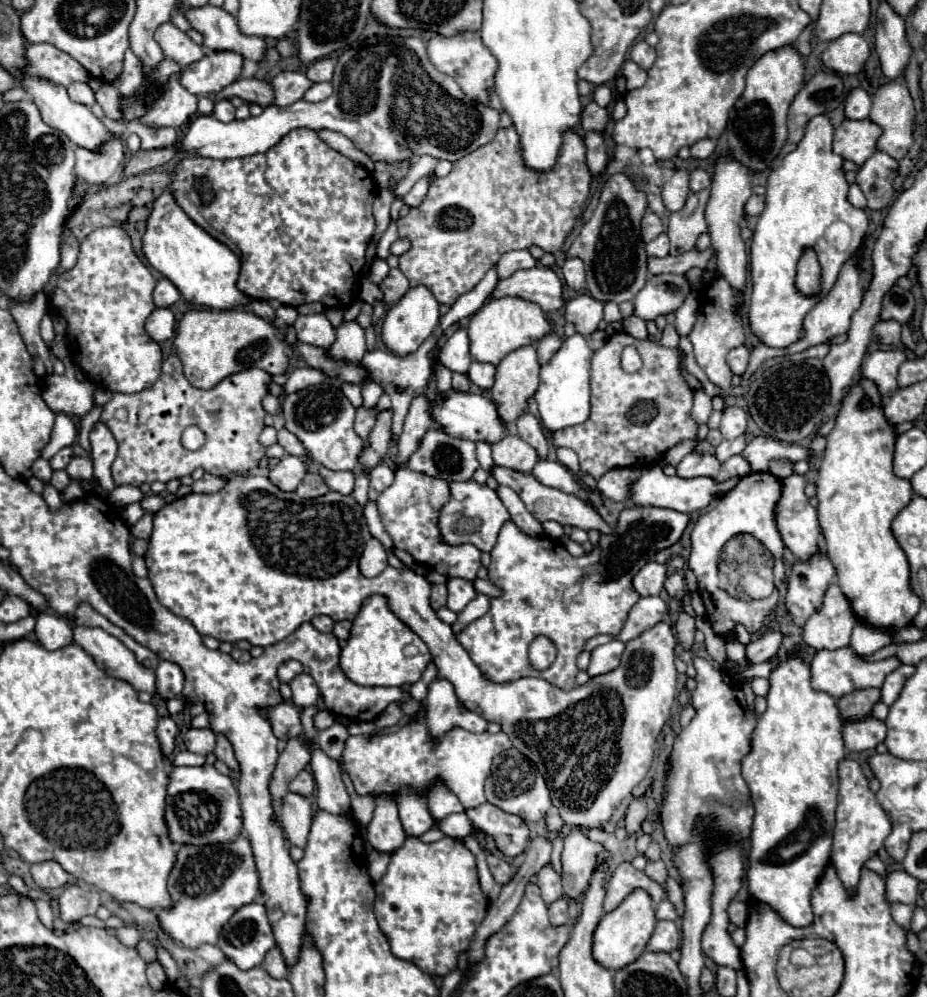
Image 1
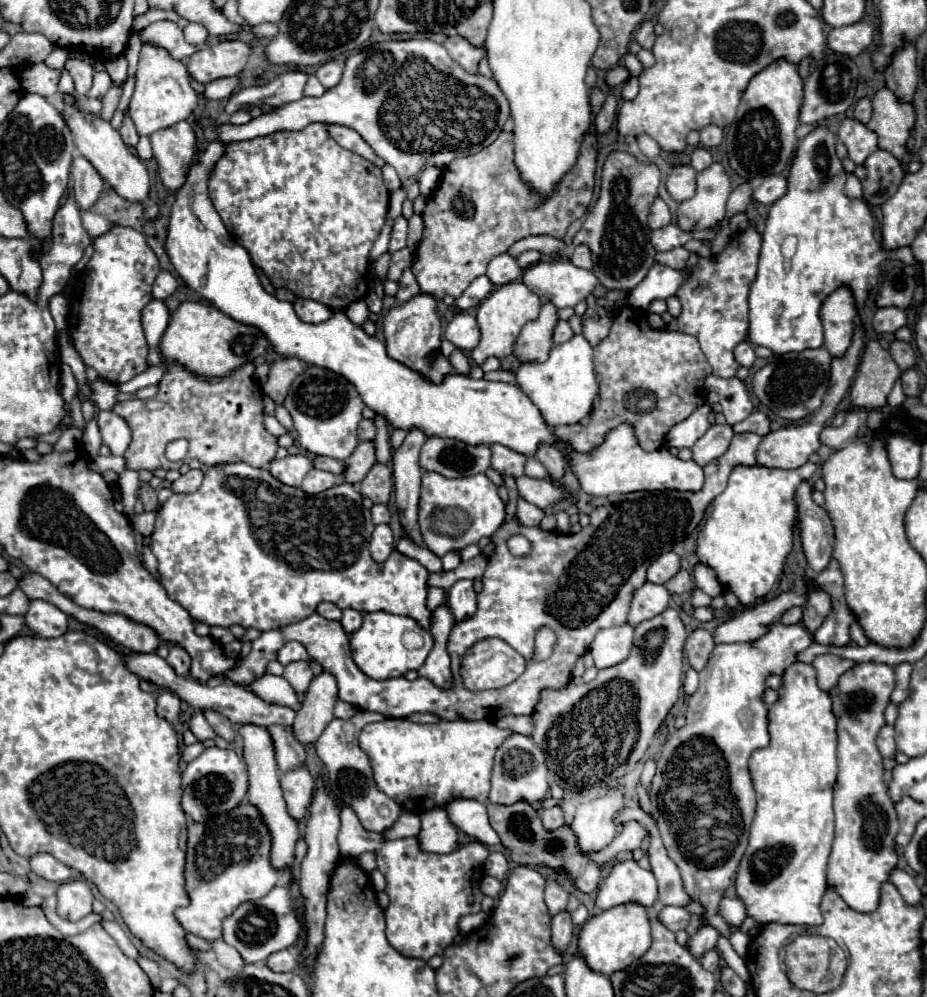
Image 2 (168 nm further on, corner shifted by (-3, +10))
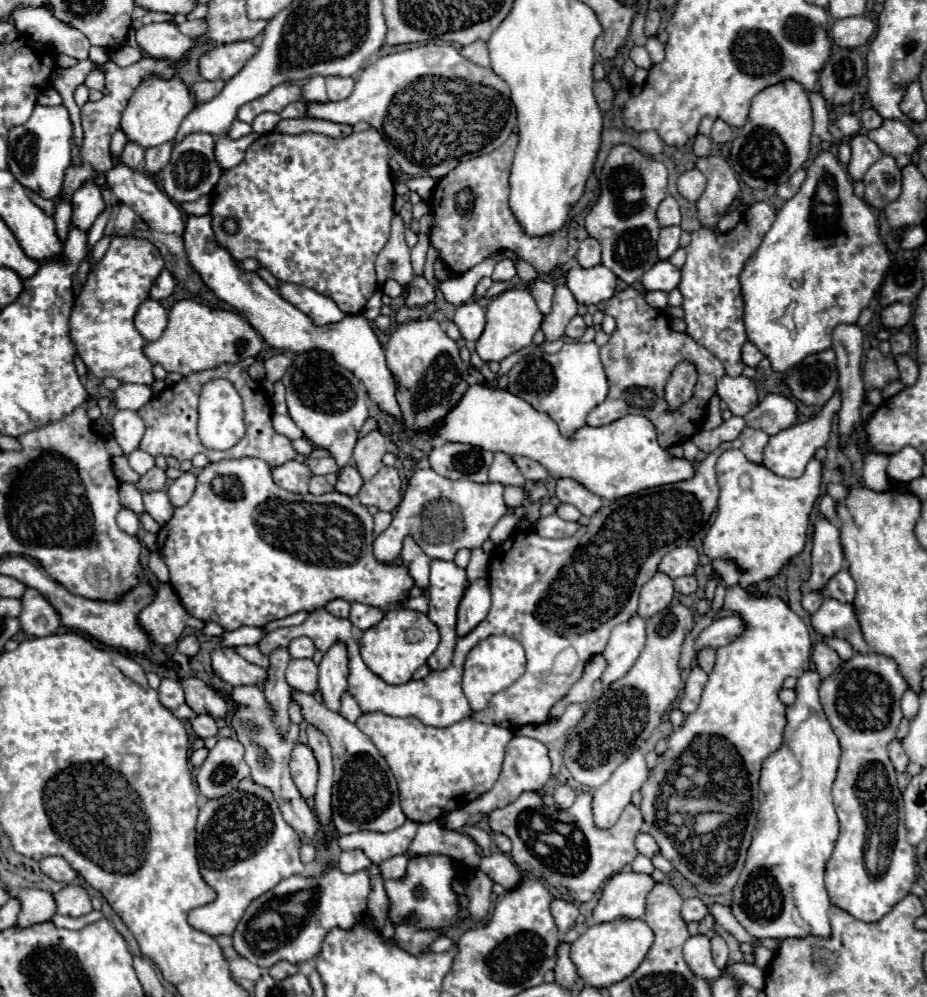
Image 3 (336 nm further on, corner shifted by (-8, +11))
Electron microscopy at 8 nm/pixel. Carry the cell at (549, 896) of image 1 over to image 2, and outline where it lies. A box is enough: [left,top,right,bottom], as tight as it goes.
[545,879,569,915]

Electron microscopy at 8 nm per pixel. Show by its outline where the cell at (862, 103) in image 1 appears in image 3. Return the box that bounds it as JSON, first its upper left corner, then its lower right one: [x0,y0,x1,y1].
[862,108,882,130]

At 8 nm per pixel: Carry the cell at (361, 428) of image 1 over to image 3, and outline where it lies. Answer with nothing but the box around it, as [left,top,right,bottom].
[352,430,386,480]

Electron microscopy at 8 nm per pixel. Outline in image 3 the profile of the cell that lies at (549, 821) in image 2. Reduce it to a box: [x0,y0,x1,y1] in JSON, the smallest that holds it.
[554,784,576,808]

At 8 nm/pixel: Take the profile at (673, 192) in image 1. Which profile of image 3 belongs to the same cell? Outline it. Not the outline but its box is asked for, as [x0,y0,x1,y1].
[678,170,706,202]

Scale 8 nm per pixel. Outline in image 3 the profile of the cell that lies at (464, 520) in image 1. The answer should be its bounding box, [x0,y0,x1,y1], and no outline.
[374,468,506,564]

